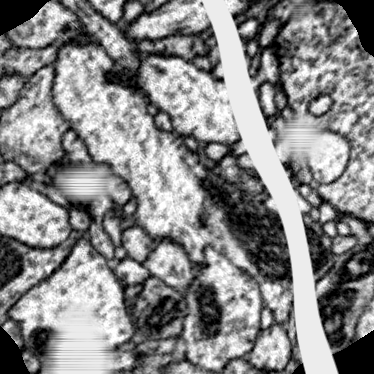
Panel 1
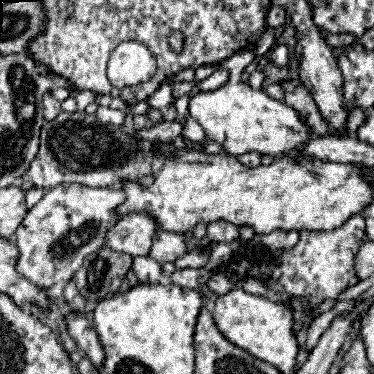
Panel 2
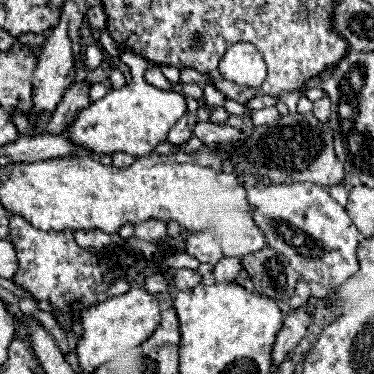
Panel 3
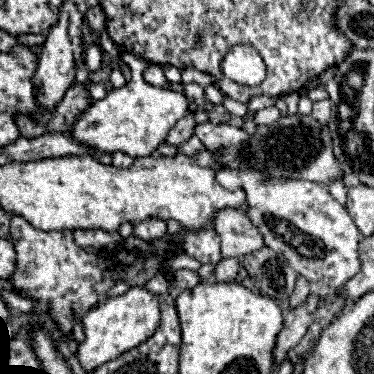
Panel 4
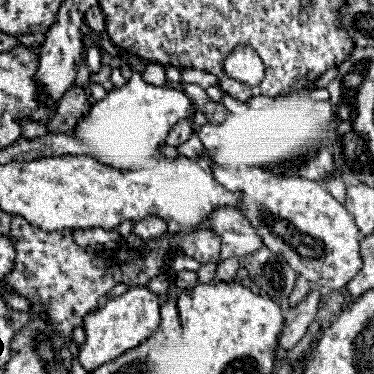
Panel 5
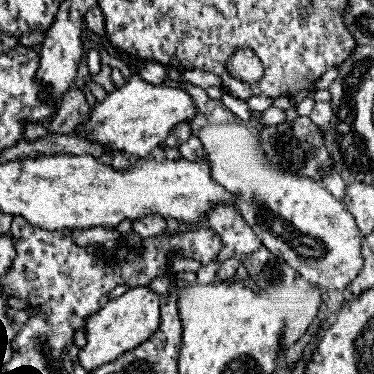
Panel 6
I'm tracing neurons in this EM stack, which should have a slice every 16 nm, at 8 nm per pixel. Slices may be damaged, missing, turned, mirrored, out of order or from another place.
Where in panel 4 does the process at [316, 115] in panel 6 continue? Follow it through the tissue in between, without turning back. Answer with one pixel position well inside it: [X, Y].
[322, 112]

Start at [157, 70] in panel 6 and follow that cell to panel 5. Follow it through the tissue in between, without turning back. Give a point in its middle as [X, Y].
[154, 74]

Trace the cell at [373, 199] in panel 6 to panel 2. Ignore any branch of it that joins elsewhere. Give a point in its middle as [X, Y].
[4, 209]

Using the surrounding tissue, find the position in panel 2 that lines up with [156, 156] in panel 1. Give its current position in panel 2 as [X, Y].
[226, 183]

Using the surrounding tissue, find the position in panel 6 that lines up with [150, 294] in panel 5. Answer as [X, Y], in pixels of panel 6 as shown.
[150, 294]

